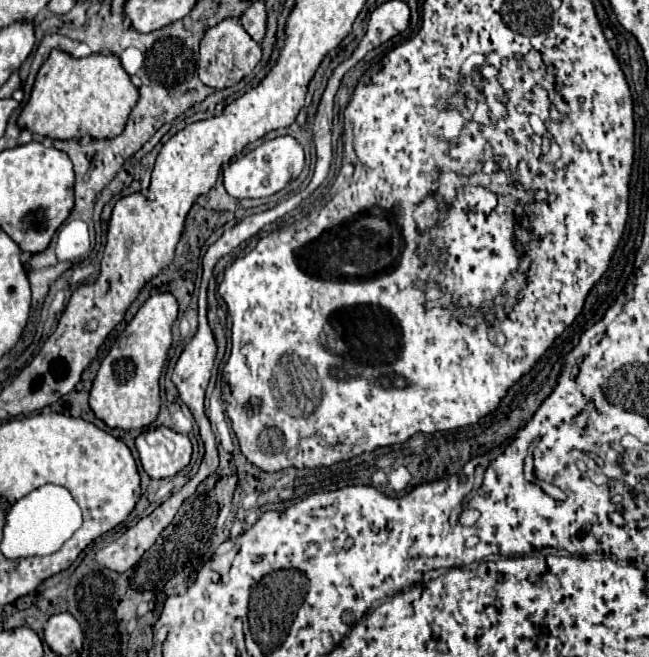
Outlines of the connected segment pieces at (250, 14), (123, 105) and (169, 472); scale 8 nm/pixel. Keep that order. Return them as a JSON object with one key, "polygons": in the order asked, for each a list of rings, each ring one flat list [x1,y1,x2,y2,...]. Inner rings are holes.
{"polygons":[[[254,2,254,6,250,6,240,16,240,24,244,26,244,30,248,32,248,36,252,40,260,42,264,38,264,32,266,32,266,8,264,8,264,2]],[[52,50,38,70,30,100,18,118,18,126,52,140,80,140,86,134,92,138,116,138,124,130,124,120,128,120,136,102,138,88,132,84,116,54,98,52,86,58,72,58,68,52]],[[166,426,142,432,136,438,142,468,150,478,170,478,188,466,192,444,186,434,178,434]]]}

